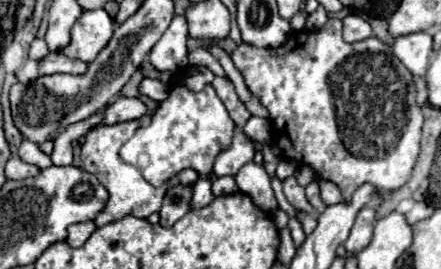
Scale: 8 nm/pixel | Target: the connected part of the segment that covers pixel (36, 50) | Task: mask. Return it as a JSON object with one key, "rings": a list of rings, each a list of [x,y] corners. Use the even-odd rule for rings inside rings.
{"rings":[[[34,39],[32,45],[30,45],[30,59],[34,61],[40,61],[44,55],[48,55],[48,47],[42,39]]]}

